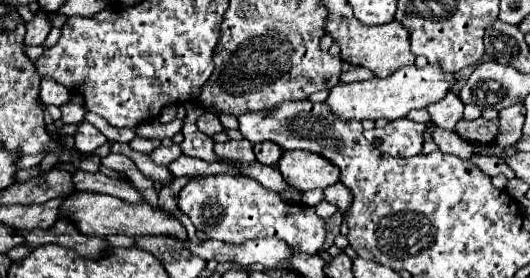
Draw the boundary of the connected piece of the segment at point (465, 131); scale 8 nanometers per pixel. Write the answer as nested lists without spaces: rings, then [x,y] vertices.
[[[461,119],[457,123],[457,135],[467,139],[467,141],[477,141],[477,143],[493,143],[497,135],[497,119],[475,119],[475,121],[465,121]]]

